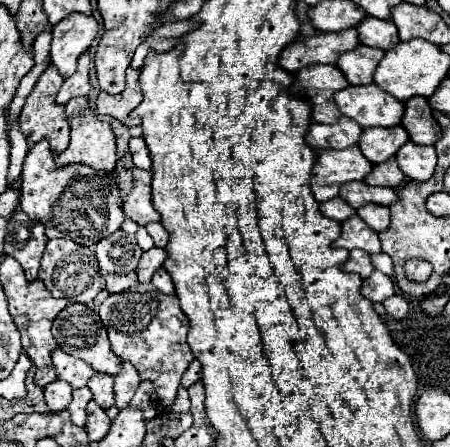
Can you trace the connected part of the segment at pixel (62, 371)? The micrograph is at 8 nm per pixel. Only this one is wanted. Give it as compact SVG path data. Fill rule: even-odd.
M55 349L51 353L51 359L53 359L53 365L55 365L57 377L63 379L63 381L67 381L67 383L71 383L73 389L75 387L85 387L87 381L95 375L95 371L91 369L91 365L87 365L83 359L67 355L61 349Z

